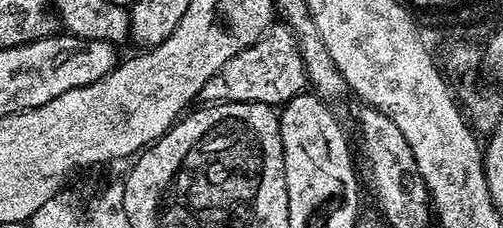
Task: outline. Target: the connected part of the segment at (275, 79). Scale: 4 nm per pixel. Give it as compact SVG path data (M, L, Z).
M273 24L253 46L247 46L238 56L222 64L220 71L202 88L199 101L204 104L257 102L280 108L294 96L305 93L307 86L308 77L296 35L283 24Z

